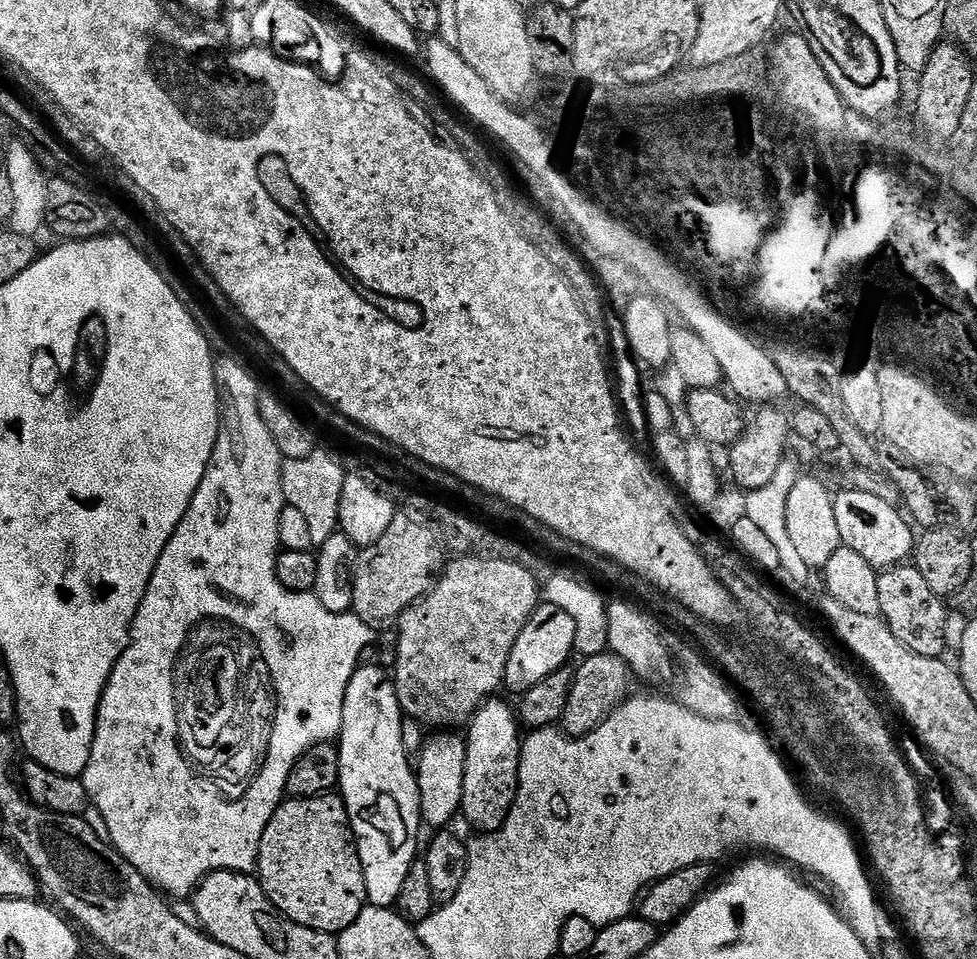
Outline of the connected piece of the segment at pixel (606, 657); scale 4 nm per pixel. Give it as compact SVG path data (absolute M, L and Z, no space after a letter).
M611 651L599 653L597 656L585 656L579 661L580 669L575 669L570 698L566 702L566 710L562 721L564 735L573 738L590 734L603 720L607 720L625 700L629 699L628 687L634 681L633 673L622 658L612 655Z

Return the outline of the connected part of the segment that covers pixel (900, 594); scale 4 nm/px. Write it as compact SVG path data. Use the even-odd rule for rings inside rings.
M905 562L896 568L885 568L878 575L878 602L880 603L880 617L886 622L886 626L890 626L890 630L894 630L894 638L898 638L898 642L902 642L902 646L906 646L910 650L914 650L914 654L922 654L926 658L934 658L935 656L943 657L948 643L946 642L946 622L950 615L950 608L947 608L945 597L934 594L934 590L930 590L930 585L922 578L922 574L918 574L915 563Z

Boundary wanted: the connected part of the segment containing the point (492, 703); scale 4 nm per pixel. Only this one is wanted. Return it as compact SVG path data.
M501 698L485 700L466 725L466 766L460 812L477 833L496 832L506 822L518 794L522 728L517 713Z

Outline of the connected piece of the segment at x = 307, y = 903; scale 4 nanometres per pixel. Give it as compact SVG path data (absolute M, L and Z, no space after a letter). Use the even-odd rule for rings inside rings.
M329 794L281 802L262 834L255 875L266 898L289 920L319 932L344 932L362 914L368 895L343 796Z

